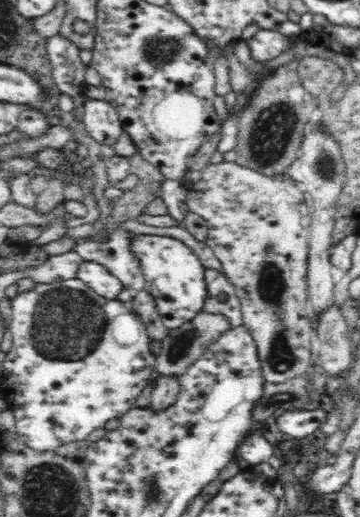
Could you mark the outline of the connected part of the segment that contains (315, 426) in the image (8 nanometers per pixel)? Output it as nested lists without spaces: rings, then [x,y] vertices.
[[[322,408],[315,411],[286,410],[277,418],[276,426],[282,433],[298,440],[319,430],[322,423],[327,421],[327,415]]]

